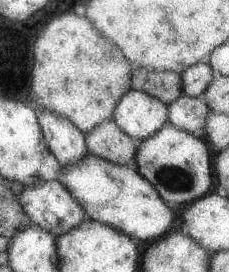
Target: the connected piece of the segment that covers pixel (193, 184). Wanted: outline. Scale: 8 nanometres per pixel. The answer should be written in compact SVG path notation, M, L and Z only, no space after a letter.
M167 122L159 132L139 143L134 167L149 184L155 187L159 196L169 206L171 204L187 206L211 192L213 186L211 152L204 138L197 138L192 133Z

